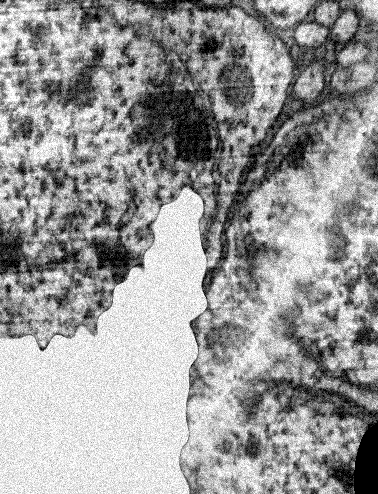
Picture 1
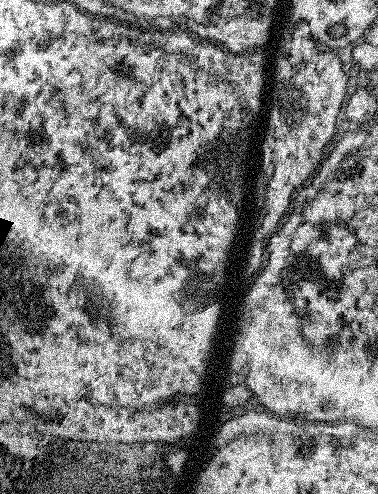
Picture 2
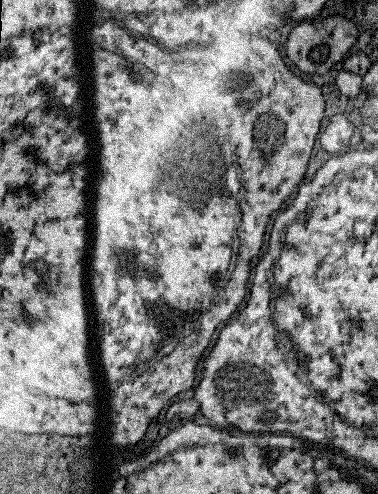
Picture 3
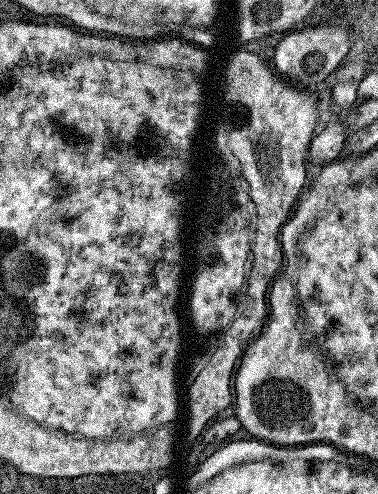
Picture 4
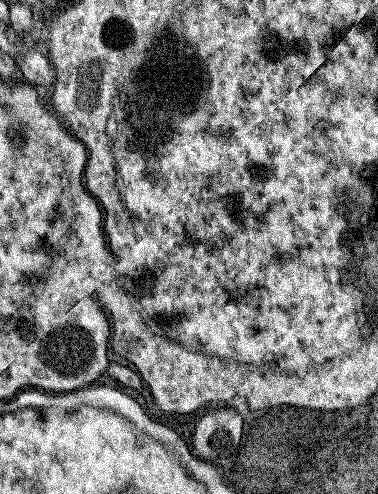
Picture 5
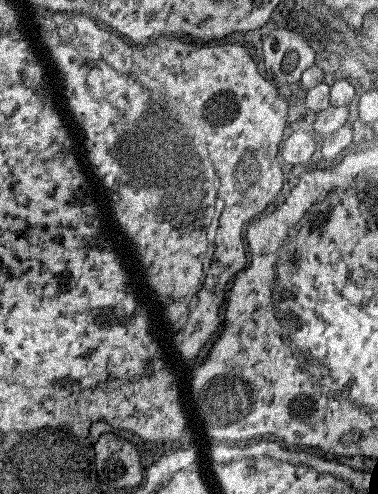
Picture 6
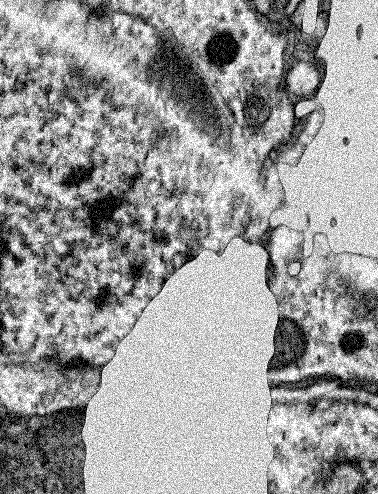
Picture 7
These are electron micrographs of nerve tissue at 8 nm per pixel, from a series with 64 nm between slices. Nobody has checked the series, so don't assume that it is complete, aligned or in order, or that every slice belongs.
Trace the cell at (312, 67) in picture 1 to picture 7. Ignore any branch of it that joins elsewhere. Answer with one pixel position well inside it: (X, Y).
(302, 78)

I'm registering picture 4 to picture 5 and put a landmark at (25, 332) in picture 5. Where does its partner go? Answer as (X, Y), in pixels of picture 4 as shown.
(354, 414)

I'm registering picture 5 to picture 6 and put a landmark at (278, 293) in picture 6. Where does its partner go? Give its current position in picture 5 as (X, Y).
(55, 217)

